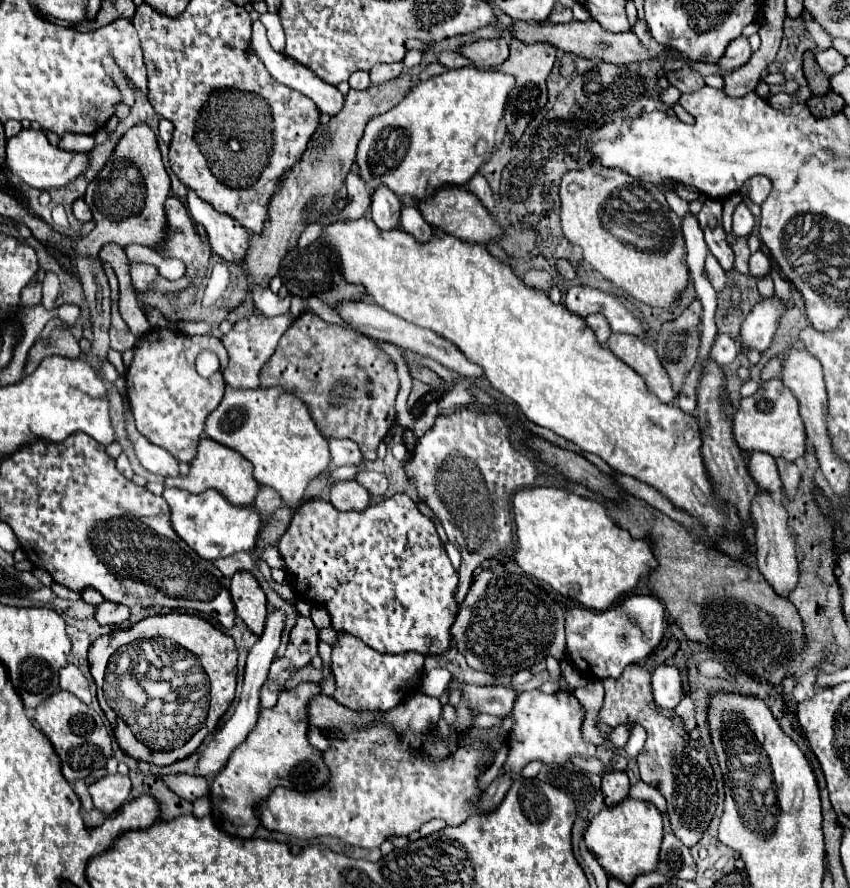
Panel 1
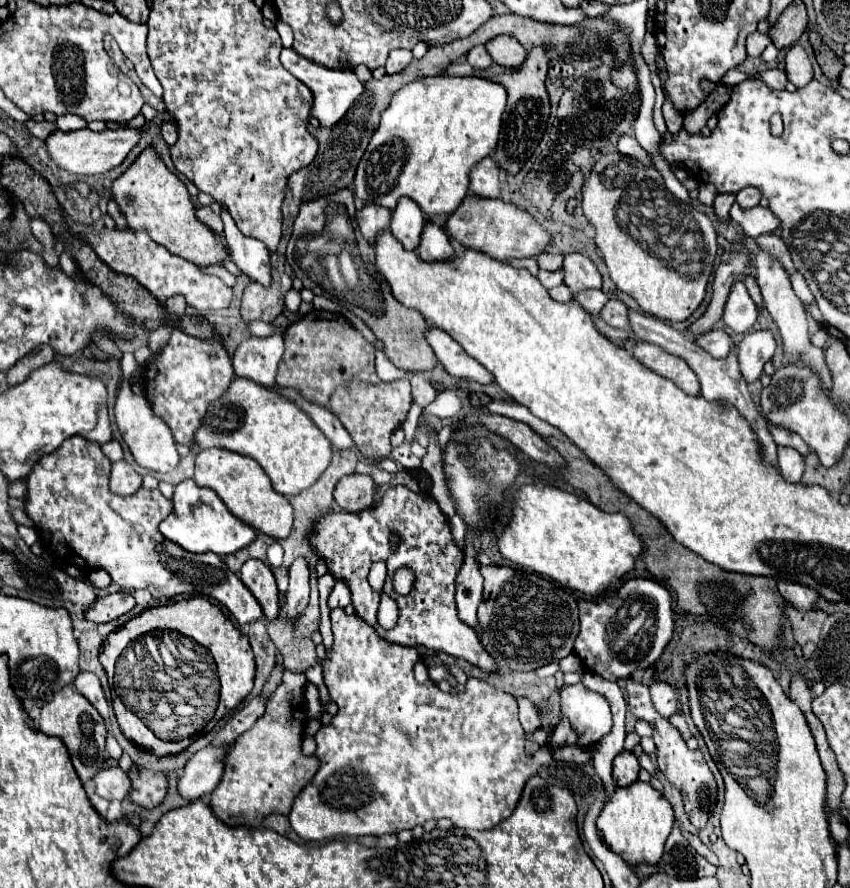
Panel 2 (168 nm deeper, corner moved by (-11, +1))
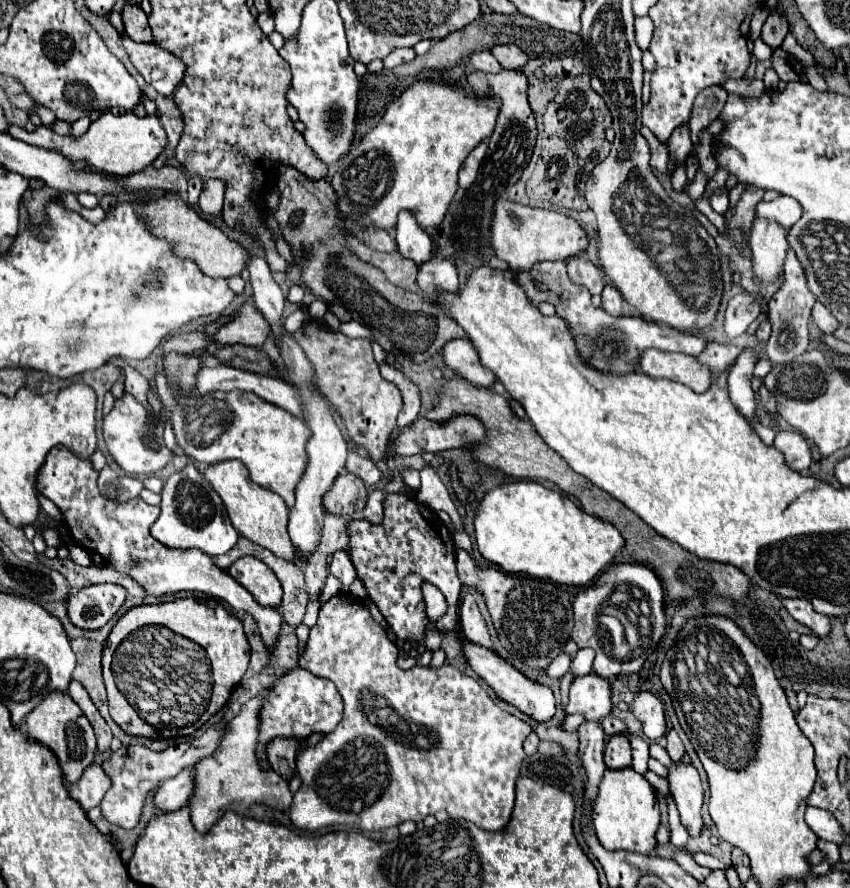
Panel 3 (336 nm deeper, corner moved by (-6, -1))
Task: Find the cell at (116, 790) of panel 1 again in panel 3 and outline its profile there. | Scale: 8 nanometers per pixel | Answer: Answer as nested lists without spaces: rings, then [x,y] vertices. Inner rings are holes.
[[[89,765],[83,773],[83,777],[69,785],[69,795],[81,803],[85,811],[91,807],[97,807],[103,799],[103,795],[109,791],[111,779],[107,779],[107,773],[103,771],[101,765]]]

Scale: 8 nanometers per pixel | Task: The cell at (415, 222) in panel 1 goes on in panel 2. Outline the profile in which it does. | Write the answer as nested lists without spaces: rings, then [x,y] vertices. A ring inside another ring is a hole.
[[[426,223],[424,233],[422,233],[422,241],[418,247],[418,255],[426,263],[450,261],[454,257],[454,249],[452,249],[450,239],[442,227],[438,227],[434,223]]]

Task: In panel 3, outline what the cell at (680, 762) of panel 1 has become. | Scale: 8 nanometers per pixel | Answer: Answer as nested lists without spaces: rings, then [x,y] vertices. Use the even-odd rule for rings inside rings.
[[[671,763],[669,767],[669,789],[681,813],[681,823],[691,837],[697,837],[703,827],[701,805],[703,805],[703,783],[699,773],[689,763]]]

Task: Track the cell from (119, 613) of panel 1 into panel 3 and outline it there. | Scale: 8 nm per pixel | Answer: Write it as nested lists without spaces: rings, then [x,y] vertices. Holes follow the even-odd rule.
[[[113,583],[89,585],[69,593],[67,613],[75,627],[99,629],[119,611],[123,601],[125,589],[119,585]]]

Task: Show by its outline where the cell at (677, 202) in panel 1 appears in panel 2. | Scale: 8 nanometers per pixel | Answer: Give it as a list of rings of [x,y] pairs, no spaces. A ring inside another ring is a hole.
[[[627,134],[622,135],[618,141],[617,149],[621,155],[655,168],[652,157],[640,147],[635,138],[632,138]]]

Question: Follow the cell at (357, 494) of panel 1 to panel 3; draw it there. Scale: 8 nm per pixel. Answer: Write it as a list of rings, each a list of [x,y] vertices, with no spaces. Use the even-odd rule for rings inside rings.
[[[341,473],[329,493],[323,497],[323,505],[329,513],[341,517],[355,517],[365,509],[367,503],[367,487],[365,483],[351,473]]]

